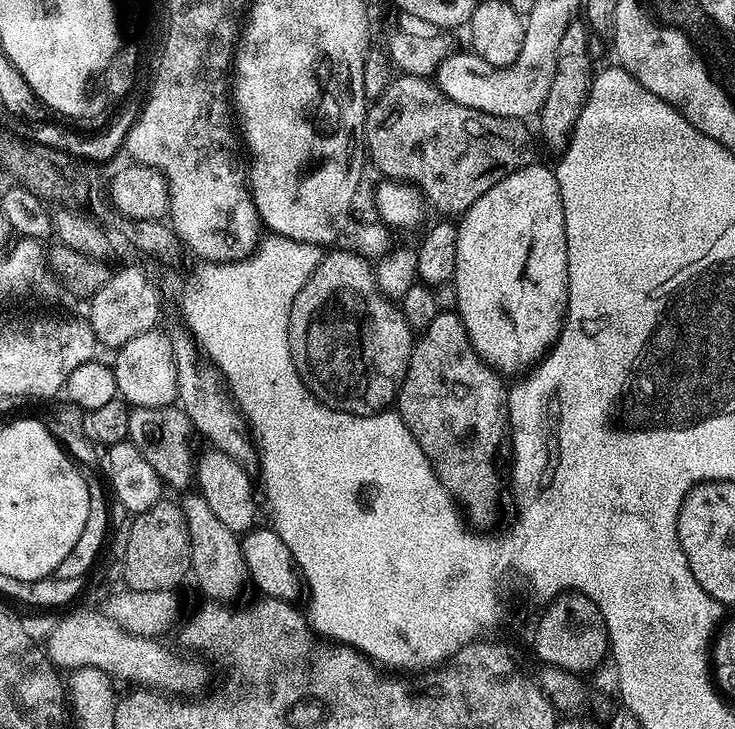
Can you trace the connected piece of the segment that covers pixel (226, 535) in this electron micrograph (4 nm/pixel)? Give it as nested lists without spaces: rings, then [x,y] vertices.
[[[188,490],[181,496],[184,497],[179,497],[178,503],[186,518],[186,530],[190,530],[191,579],[196,579],[196,584],[205,592],[205,597],[233,601],[236,598],[234,596],[243,590],[244,584],[249,583],[246,562],[242,558],[241,537],[214,515],[214,510],[210,510],[206,498],[202,498],[199,491]]]

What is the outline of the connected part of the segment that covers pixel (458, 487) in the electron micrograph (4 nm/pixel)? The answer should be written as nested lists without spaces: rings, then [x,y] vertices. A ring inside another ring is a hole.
[[[442,310],[415,337],[408,369],[394,401],[395,411],[422,446],[426,458],[430,458],[448,492],[480,520],[486,519],[496,506],[496,451],[509,431],[508,388],[500,379],[501,373],[474,350],[462,318],[455,311]]]

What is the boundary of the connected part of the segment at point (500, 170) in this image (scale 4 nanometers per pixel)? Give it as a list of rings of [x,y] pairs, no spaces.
[[[400,74],[392,80],[387,90],[380,97],[368,104],[368,113],[364,116],[364,138],[362,143],[366,149],[366,156],[371,167],[373,164],[381,172],[381,177],[416,185],[431,207],[433,204],[440,211],[440,214],[448,218],[456,218],[470,206],[474,206],[474,202],[478,202],[478,198],[482,198],[482,194],[486,194],[486,190],[490,190],[490,186],[502,182],[502,178],[514,174],[514,170],[522,170],[537,159],[536,148],[532,145],[532,132],[524,124],[527,123],[523,119],[515,120],[509,116],[495,116],[494,114],[486,114],[482,110],[474,110],[470,106],[462,106],[449,98],[441,88],[437,88],[431,79]]]

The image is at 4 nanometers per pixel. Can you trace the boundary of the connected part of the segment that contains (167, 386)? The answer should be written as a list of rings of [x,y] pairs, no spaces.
[[[160,331],[138,334],[138,338],[130,338],[130,342],[126,342],[115,353],[116,364],[111,365],[111,370],[116,379],[116,390],[119,399],[127,402],[132,408],[177,403],[178,370],[174,366],[172,336]]]

